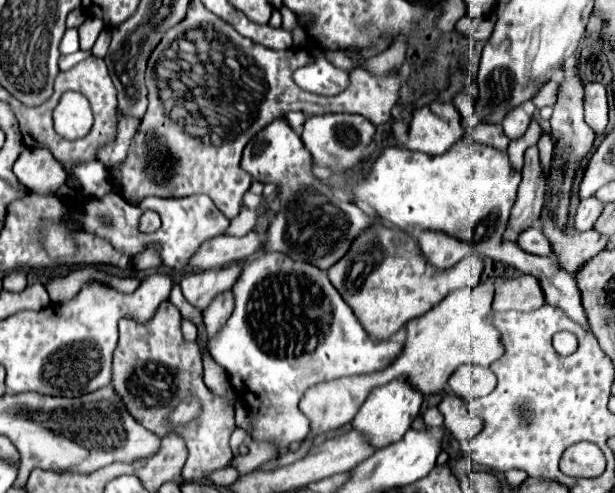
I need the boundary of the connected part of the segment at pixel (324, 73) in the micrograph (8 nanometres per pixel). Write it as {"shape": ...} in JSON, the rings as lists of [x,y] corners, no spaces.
{"shape":[[[320,51],[312,53],[314,61],[296,69],[292,79],[294,83],[314,95],[324,95],[332,97],[342,93],[348,87],[348,73],[330,65]]]}

